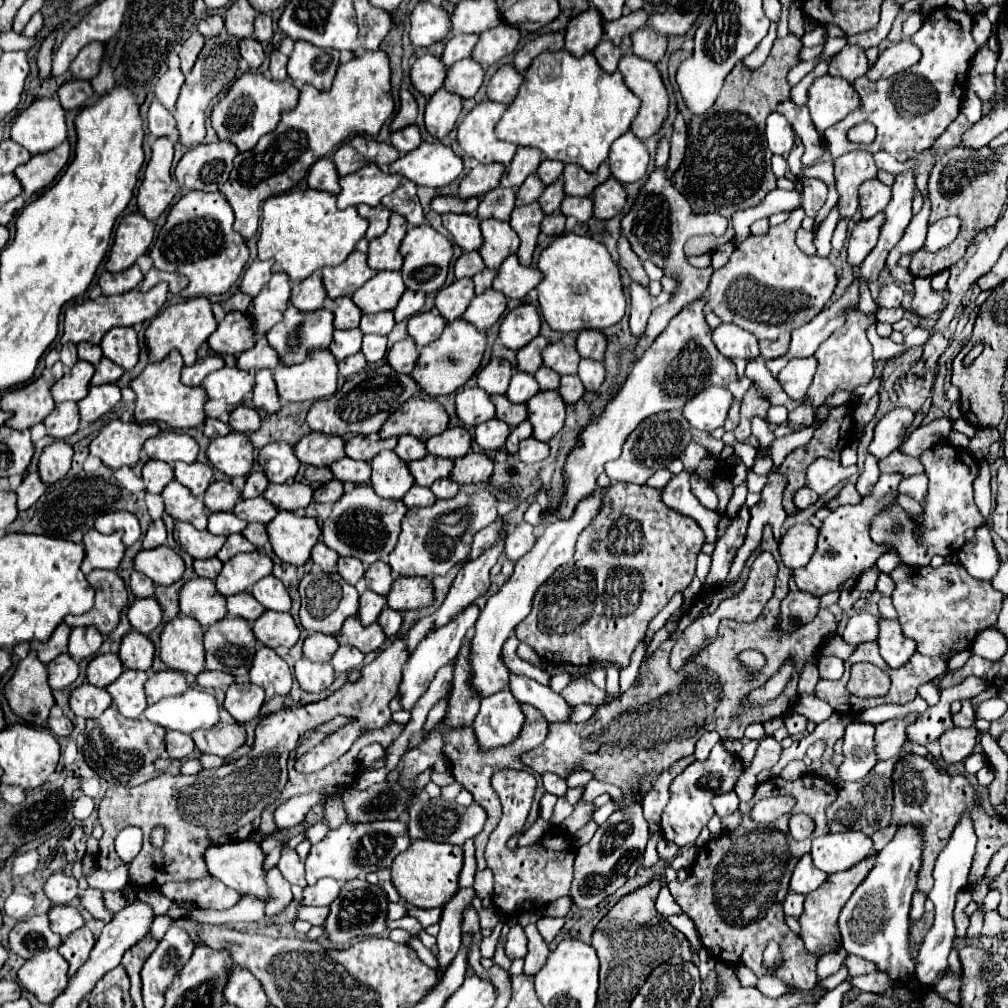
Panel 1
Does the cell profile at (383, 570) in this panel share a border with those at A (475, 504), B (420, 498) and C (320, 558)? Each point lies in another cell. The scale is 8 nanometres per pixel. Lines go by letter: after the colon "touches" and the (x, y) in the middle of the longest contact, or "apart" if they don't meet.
A: touches (390, 567)
B: apart
C: apart

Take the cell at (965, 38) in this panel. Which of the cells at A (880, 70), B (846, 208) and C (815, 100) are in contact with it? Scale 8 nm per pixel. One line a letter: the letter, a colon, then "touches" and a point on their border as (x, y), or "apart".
A: touches (919, 58)
B: touches (853, 150)
C: touches (848, 113)

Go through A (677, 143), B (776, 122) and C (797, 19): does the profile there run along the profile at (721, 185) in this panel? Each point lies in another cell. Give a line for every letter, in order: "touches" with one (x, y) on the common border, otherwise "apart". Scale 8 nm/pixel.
A: touches (685, 150)
B: touches (764, 133)
C: touches (795, 35)

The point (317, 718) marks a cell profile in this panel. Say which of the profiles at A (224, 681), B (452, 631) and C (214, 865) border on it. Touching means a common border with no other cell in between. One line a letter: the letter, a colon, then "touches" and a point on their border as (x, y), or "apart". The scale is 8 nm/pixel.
A: apart
B: touches (402, 672)
C: touches (216, 845)

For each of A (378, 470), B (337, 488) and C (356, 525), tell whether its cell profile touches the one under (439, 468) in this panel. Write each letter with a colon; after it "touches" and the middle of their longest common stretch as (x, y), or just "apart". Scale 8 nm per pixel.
A: touches (410, 472)
B: apart
C: apart

